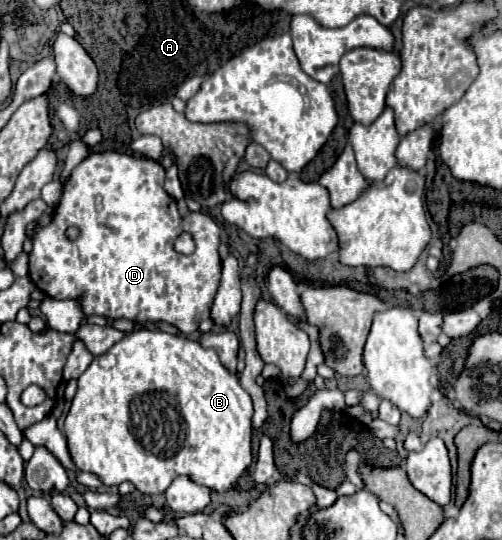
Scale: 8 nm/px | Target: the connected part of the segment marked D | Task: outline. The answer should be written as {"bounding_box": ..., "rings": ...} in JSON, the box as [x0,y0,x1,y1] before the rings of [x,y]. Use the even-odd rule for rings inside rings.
{"bounding_box":[29,151,221,335],"rings":[[[107,151],[107,153],[91,153],[87,159],[83,159],[71,173],[69,183],[65,183],[61,201],[55,207],[53,213],[53,221],[47,227],[39,227],[33,233],[33,251],[29,253],[29,279],[33,281],[33,285],[37,289],[41,289],[47,297],[51,299],[75,299],[79,301],[81,309],[85,315],[101,315],[105,319],[127,319],[133,323],[153,323],[153,321],[165,321],[171,325],[177,325],[181,329],[181,333],[191,335],[199,329],[199,323],[203,319],[207,319],[211,315],[211,305],[213,305],[213,297],[217,295],[217,285],[221,281],[221,257],[219,257],[219,227],[217,223],[203,213],[189,213],[187,217],[181,217],[177,211],[177,203],[173,197],[169,197],[163,189],[163,179],[165,179],[165,169],[161,167],[159,161],[153,159],[145,159],[145,157],[133,157],[127,153],[115,153],[115,151]],[[67,227],[79,227],[79,237],[75,241],[69,241],[65,237]],[[181,233],[189,233],[195,239],[195,251],[191,255],[181,255],[173,249],[175,239]]]}

